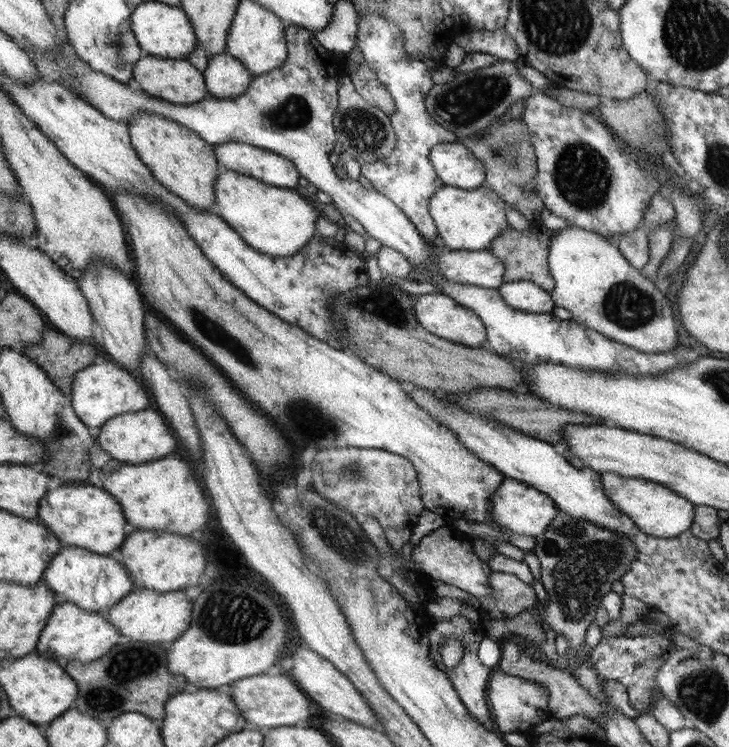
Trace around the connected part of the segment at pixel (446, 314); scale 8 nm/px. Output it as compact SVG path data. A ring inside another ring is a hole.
M431 292L416 297L414 305L421 325L435 335L469 347L481 347L486 340L480 317L450 295Z

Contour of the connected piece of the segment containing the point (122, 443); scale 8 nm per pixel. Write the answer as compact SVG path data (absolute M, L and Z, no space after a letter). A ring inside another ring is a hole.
M142 410L134 414L120 414L102 425L102 432L98 434L100 448L105 450L112 459L124 462L126 464L142 464L160 460L166 456L172 455L178 446L176 431L169 426L161 411Z

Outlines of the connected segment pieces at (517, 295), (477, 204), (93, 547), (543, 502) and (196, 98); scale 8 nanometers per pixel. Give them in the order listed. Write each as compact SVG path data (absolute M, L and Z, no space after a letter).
M517 281L504 283L497 288L505 302L516 310L530 311L532 314L552 313L555 306L551 294L536 283Z
M485 184L480 189L464 190L442 185L429 202L429 211L437 225L446 249L478 251L488 249L508 228L504 199Z
M89 482L64 483L45 494L36 516L60 539L64 547L80 547L94 554L107 555L120 548L130 532L121 503L101 486Z
M505 478L500 488L493 494L492 509L489 510L497 526L514 534L526 536L544 534L559 512L556 503L549 495L513 478Z
M144 53L141 60L136 63L133 70L133 78L137 87L146 91L150 95L156 95L158 98L168 99L173 103L182 103L183 105L194 104L204 101L208 92L204 86L201 68L197 68L187 59L170 59L152 56Z

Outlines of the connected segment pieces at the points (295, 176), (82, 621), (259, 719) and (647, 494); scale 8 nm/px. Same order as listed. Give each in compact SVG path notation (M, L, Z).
M240 142L214 144L220 172L236 171L272 186L299 188L301 172L294 162L273 151Z
M58 601L34 653L47 655L47 659L52 659L65 667L66 664L75 661L86 663L98 660L114 644L118 644L118 640L124 640L124 636L113 623L110 623L105 613L82 610L73 602Z
M256 675L234 683L228 687L228 690L233 694L241 714L250 724L255 724L258 728L296 726L300 720L306 720L316 712L306 692L294 683L292 677Z
M603 472L601 483L609 498L646 534L672 538L692 529L692 518L696 518L695 504L662 483L644 478L626 478L614 472Z

